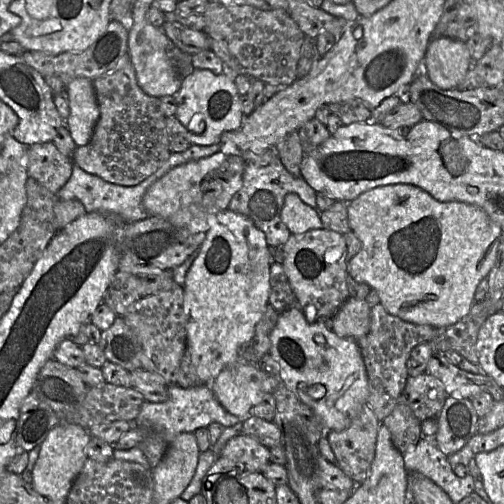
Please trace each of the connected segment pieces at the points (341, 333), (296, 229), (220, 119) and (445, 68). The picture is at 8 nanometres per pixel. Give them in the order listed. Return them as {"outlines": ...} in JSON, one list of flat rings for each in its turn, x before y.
{"outlines":[[[349,297,333,316,332,331,339,337,358,339,370,329,371,306,365,300]],[[295,193,286,195,281,218,291,234,323,228,320,211,304,203]],[[194,69,183,77,180,90,174,95,176,117,186,128,186,139,194,145,220,143,224,132,238,130,244,122,240,94,232,76,216,75,208,69]],[[439,36,431,39,421,72,441,89,455,89,471,66,472,59,464,41]]]}

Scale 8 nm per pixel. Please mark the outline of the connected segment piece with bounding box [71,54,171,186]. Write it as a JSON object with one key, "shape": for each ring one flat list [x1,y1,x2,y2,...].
{"shape":[[128,54,115,70,94,79,93,85,100,116,91,140,84,146,77,146,72,162,109,183,138,185,154,174,171,155,161,99,147,95,140,88]]}

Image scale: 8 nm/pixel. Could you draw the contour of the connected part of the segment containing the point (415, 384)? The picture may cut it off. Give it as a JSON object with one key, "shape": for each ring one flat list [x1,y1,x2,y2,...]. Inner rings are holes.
{"shape":[[427,372,409,376,404,394,413,413,421,422,429,418,437,419,448,397,443,383]]}

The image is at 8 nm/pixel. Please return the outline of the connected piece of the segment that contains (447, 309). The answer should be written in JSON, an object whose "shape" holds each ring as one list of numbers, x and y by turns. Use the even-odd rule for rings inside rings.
{"shape":[[390,184,378,186,363,192,356,199,347,204,348,220,351,231,356,234,361,242,359,252,348,262,348,274,359,283,366,283,371,289,377,291,380,303,390,314,400,319,414,323,427,324,435,328,441,328,455,324,466,316,475,301,474,294,480,281,487,277,494,266,499,243,502,237,502,229,497,225,487,213,478,206,459,202,440,202,434,199,425,190,410,184]]}

